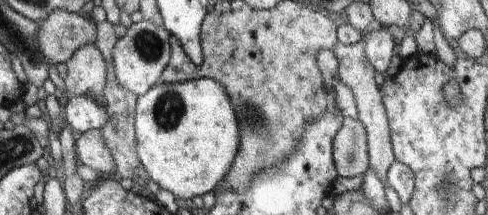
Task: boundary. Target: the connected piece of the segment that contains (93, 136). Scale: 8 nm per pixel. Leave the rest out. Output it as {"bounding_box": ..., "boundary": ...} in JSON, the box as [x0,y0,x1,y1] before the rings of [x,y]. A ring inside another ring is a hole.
{"bounding_box":[75,129,117,176],"boundary":[[[101,129],[88,130],[75,143],[80,164],[99,171],[103,176],[115,176],[117,165],[102,137]]]}

